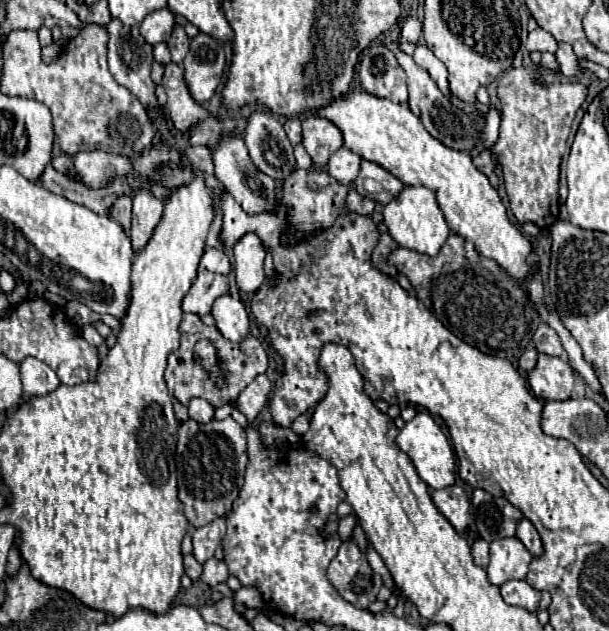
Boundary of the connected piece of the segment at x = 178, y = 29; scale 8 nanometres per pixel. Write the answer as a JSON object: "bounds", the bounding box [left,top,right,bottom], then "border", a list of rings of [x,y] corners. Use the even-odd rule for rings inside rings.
{"bounds":[167,24,189,64],"border":[[[179,24],[175,26],[173,36],[169,38],[167,46],[169,46],[169,50],[171,50],[173,62],[175,62],[175,64],[183,64],[183,58],[185,58],[187,50],[189,50],[189,38],[187,38],[187,34],[185,34],[183,26],[179,26]]]}

